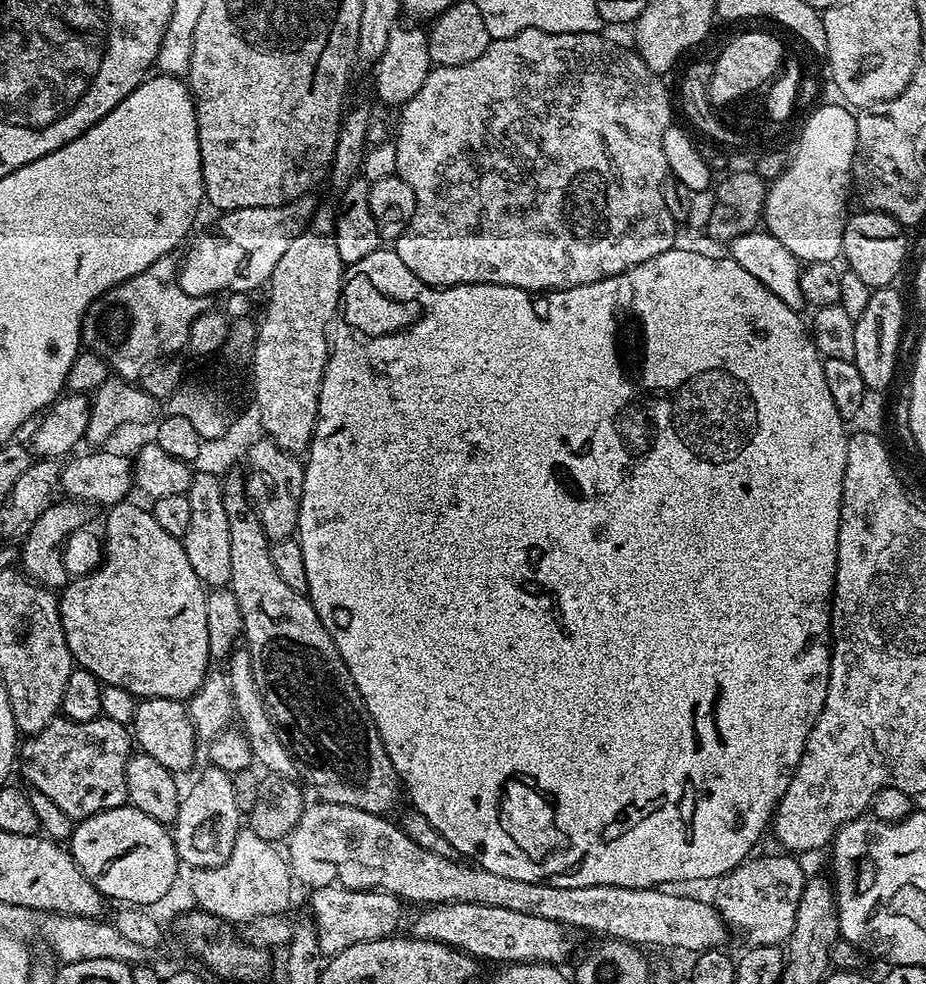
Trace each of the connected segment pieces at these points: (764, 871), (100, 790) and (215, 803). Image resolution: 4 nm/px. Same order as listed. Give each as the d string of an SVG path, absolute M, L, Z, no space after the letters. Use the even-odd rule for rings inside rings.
M780 854L784 856L758 856L740 864L734 871L730 871L721 877L717 883L718 890L714 903L719 910L725 923L744 930L755 945L774 946L783 945L796 926L797 903L801 901L802 890L805 888L808 878L804 876L804 870L800 866L797 857L790 854Z
M55 718L24 741L18 748L23 783L33 792L46 794L73 822L128 804L126 766L134 755L134 737L125 725L103 718L86 722Z
M205 767L205 772L183 793L178 818L171 825L172 841L181 865L189 869L222 866L230 858L230 850L242 827L242 814L234 802L234 782L221 768Z

